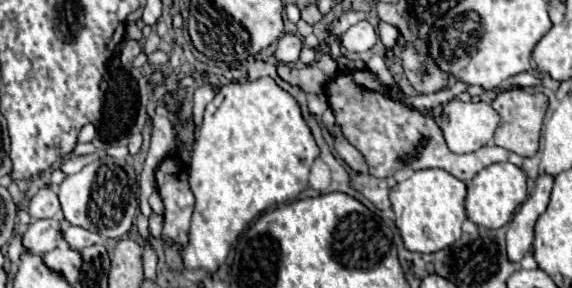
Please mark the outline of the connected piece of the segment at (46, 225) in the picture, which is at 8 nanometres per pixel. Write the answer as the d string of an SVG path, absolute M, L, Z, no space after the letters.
M40 219L40 221L34 221L28 227L28 231L22 235L22 245L26 251L30 251L34 255L44 255L44 251L58 247L60 239L62 239L60 221Z

